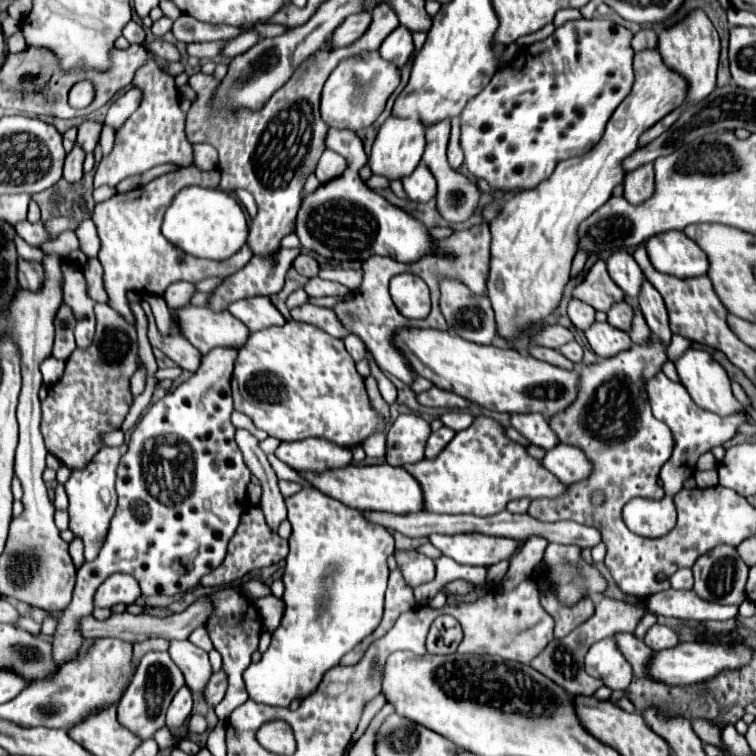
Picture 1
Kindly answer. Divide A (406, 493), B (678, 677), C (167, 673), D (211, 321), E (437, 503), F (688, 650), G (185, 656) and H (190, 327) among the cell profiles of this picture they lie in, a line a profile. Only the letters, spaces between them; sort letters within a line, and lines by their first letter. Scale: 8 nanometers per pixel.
A
B F
C
D H
E
G

